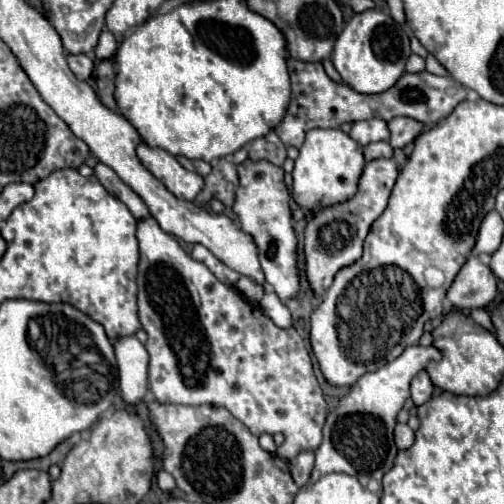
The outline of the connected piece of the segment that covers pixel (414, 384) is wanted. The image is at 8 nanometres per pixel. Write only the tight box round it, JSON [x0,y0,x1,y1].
[411,373,433,405]

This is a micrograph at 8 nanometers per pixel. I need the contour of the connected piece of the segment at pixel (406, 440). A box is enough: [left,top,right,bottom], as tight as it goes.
[393,423,415,449]

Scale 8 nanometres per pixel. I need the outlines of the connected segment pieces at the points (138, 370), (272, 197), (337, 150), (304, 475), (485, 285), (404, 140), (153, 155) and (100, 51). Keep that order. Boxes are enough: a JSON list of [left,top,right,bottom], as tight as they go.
[[115,337,147,405],[233,161,299,301],[293,129,365,209],[289,451,315,487],[447,255,497,311],[389,117,423,147],[137,143,203,201],[93,29,117,59]]

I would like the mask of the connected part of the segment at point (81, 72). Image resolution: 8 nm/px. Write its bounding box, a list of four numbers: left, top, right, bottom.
[67,53,95,81]

